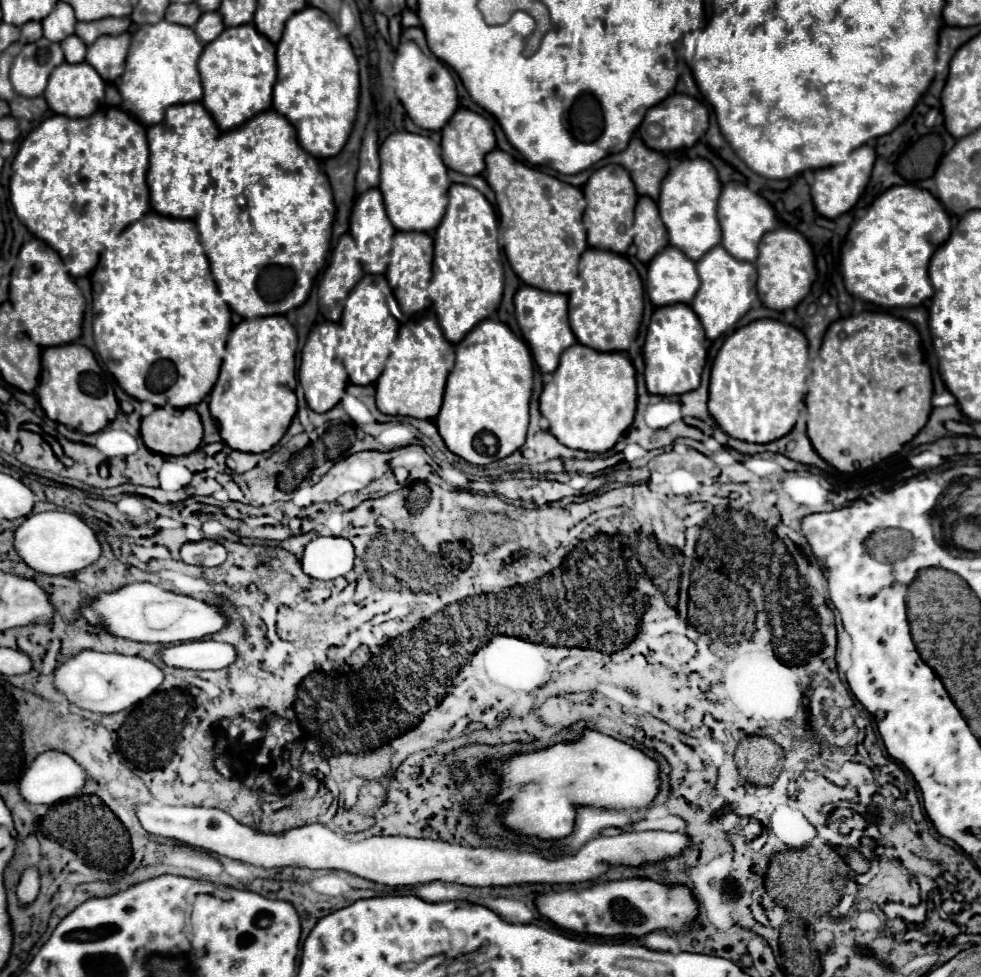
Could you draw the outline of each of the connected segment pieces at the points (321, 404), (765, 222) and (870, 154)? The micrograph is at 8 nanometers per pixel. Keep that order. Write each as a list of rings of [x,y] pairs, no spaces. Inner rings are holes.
[[[328,320],[314,324],[308,334],[308,340],[302,348],[300,372],[298,372],[298,380],[302,384],[306,402],[314,412],[326,412],[326,410],[334,408],[346,390],[348,376],[346,376],[342,362],[338,360],[336,348],[338,348],[338,324],[328,322]]]
[[[728,182],[722,188],[718,198],[718,220],[722,226],[722,246],[736,258],[754,262],[758,258],[758,242],[760,238],[776,228],[776,214],[772,206],[756,192],[752,192],[742,182]]]
[[[864,144],[860,148],[856,148],[846,162],[836,164],[836,166],[828,166],[828,168],[820,168],[814,170],[814,184],[812,184],[812,200],[814,206],[818,208],[818,212],[826,218],[836,218],[844,212],[848,212],[860,198],[860,194],[864,192],[868,180],[870,180],[870,172],[872,166],[876,162],[876,152],[870,144]]]

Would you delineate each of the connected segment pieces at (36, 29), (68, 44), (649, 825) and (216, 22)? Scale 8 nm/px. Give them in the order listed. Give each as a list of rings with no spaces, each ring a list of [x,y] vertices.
[[[30,22],[30,24],[22,26],[22,36],[20,36],[22,44],[28,44],[28,42],[34,42],[34,40],[40,40],[40,38],[42,38],[40,22]]]
[[[68,36],[66,40],[60,42],[62,44],[62,50],[64,50],[64,56],[66,56],[66,62],[70,64],[78,64],[84,60],[86,56],[86,44],[78,38],[78,36]]]
[[[664,816],[664,818],[644,818],[634,822],[630,828],[618,830],[618,828],[608,828],[604,830],[604,834],[614,836],[616,832],[626,832],[626,830],[668,830],[668,832],[684,832],[686,830],[686,822],[678,816]]]
[[[204,12],[198,20],[198,24],[194,26],[194,32],[196,36],[208,44],[210,40],[214,40],[220,32],[224,30],[224,22],[222,22],[222,16],[220,12]]]

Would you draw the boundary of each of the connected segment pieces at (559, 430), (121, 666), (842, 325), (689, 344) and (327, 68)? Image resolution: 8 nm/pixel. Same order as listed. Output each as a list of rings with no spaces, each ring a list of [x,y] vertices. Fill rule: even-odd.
[[[580,342],[570,346],[562,356],[552,380],[540,394],[540,412],[550,422],[550,432],[568,448],[580,448],[586,452],[610,450],[630,428],[636,412],[636,378],[634,366],[622,352],[598,352]]]
[[[84,650],[70,662],[62,664],[54,672],[56,688],[76,706],[102,714],[116,714],[124,708],[132,708],[158,690],[164,672],[156,664],[138,658],[138,656],[122,656],[122,654],[102,654],[94,650]]]
[[[870,310],[836,320],[824,336],[812,368],[806,394],[808,436],[814,450],[840,472],[870,468],[896,454],[928,422],[932,410],[930,366],[924,362],[916,328],[906,320]],[[844,338],[850,346],[840,348]],[[848,348],[870,352],[872,364],[864,370],[850,370],[840,362]]]
[[[668,304],[654,310],[644,342],[646,386],[652,394],[680,396],[700,386],[700,376],[706,364],[708,340],[696,312],[688,304]]]
[[[306,6],[302,12],[296,12],[284,28],[284,34],[278,42],[278,82],[274,86],[274,102],[272,108],[286,116],[290,124],[294,124],[298,132],[298,142],[306,152],[318,158],[330,158],[336,156],[342,146],[348,140],[348,134],[352,130],[356,108],[358,108],[358,62],[352,52],[352,46],[348,38],[338,32],[336,24],[330,20],[330,16],[314,6]]]

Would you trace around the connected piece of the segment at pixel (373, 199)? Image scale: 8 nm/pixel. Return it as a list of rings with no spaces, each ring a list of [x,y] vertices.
[[[370,188],[364,194],[358,196],[352,216],[350,216],[350,234],[354,236],[358,250],[360,250],[360,264],[366,274],[384,274],[386,264],[390,260],[390,244],[394,244],[394,232],[396,228],[390,224],[386,210],[384,210],[384,200],[378,188]]]

